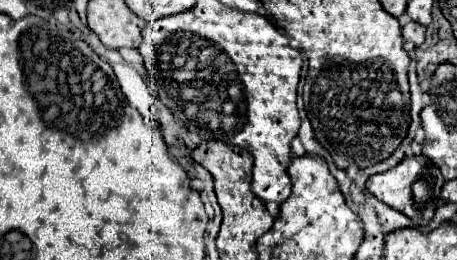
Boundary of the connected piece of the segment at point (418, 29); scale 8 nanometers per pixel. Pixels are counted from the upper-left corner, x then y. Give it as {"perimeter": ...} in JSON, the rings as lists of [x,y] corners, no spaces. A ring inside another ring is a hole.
{"perimeter":[[[410,20],[406,26],[402,26],[402,36],[404,36],[404,40],[414,42],[416,46],[420,46],[420,44],[424,42],[424,32],[426,32],[426,28],[420,26],[418,22],[412,22],[412,20]]]}

